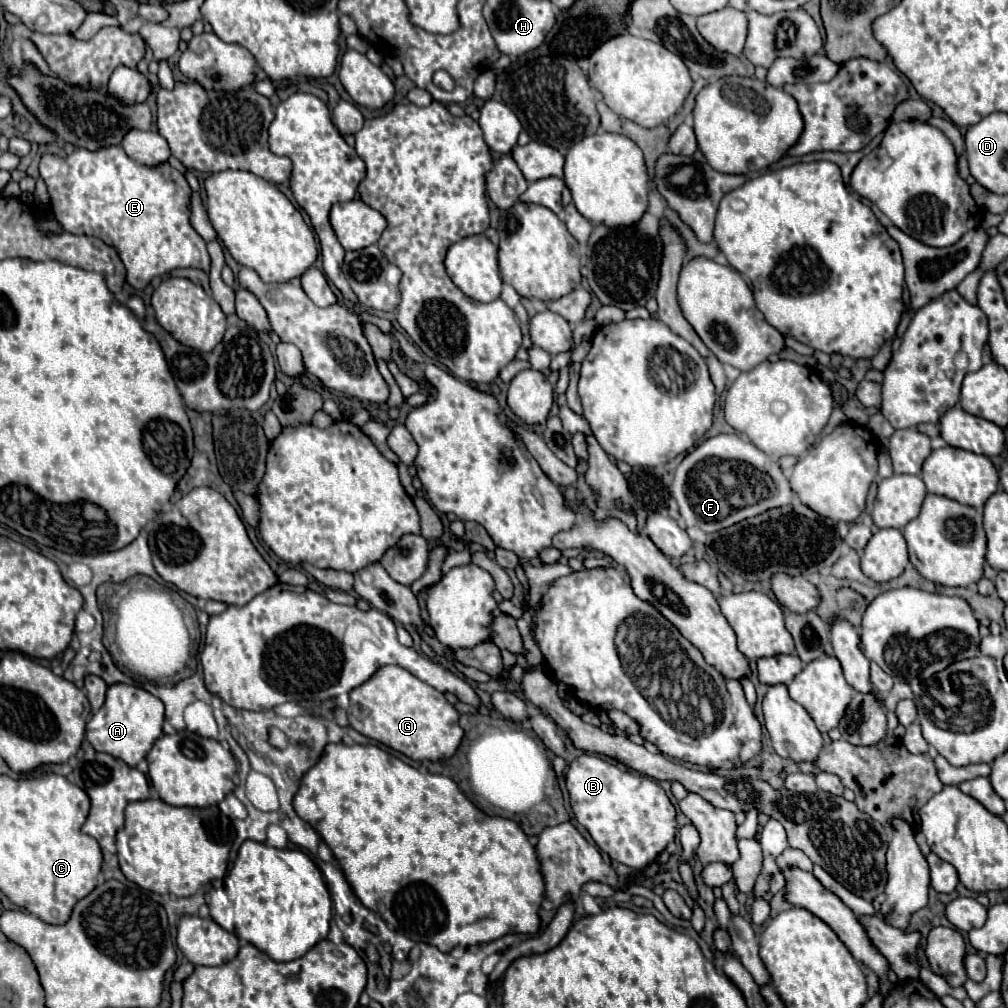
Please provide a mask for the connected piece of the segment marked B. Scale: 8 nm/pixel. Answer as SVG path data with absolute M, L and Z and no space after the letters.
M598 755L576 757L566 773L570 805L580 825L588 829L594 843L618 863L644 871L666 849L678 831L676 807L666 791L650 777L622 769Z

